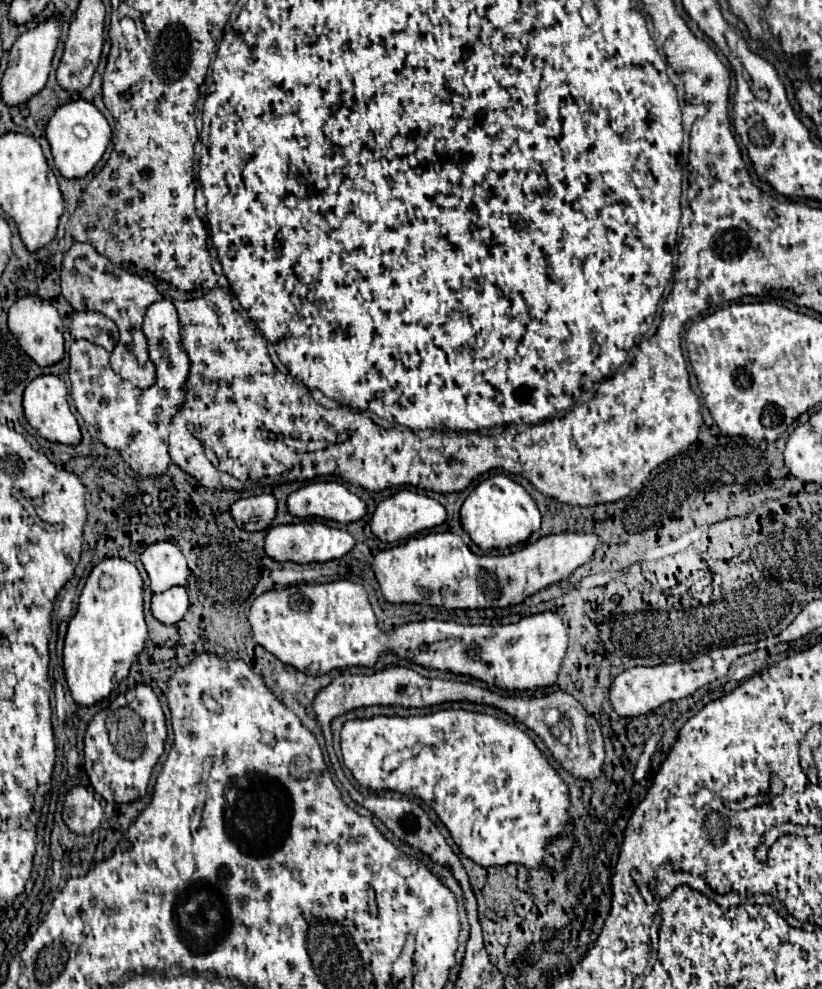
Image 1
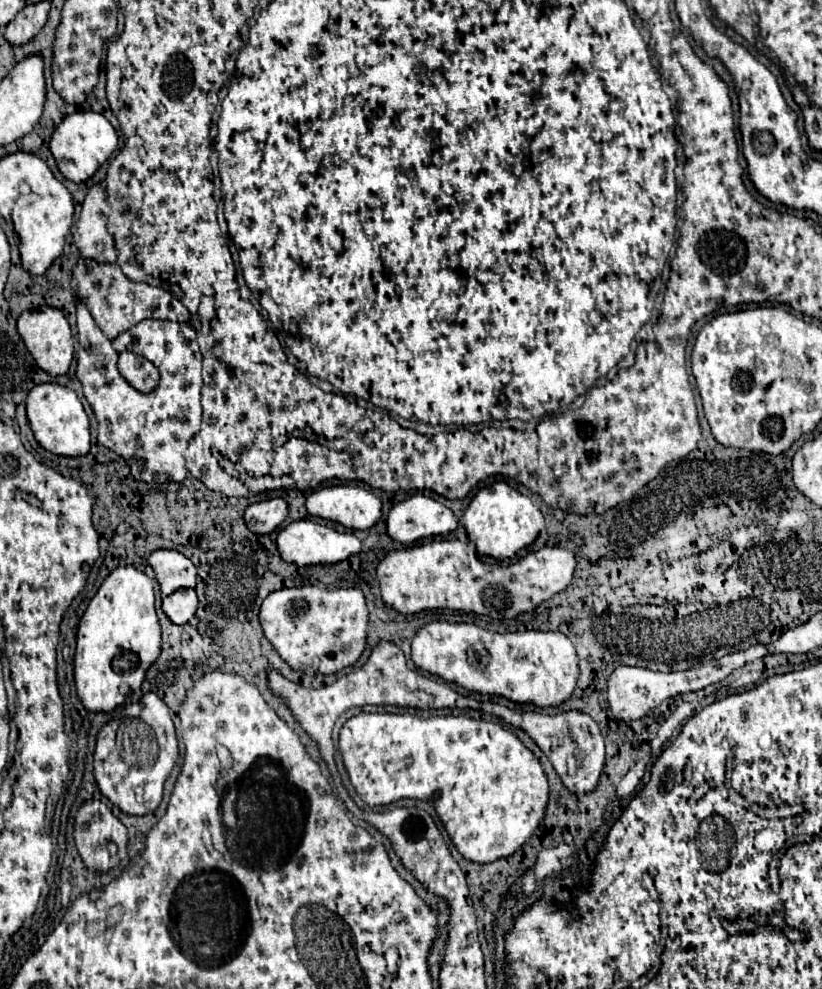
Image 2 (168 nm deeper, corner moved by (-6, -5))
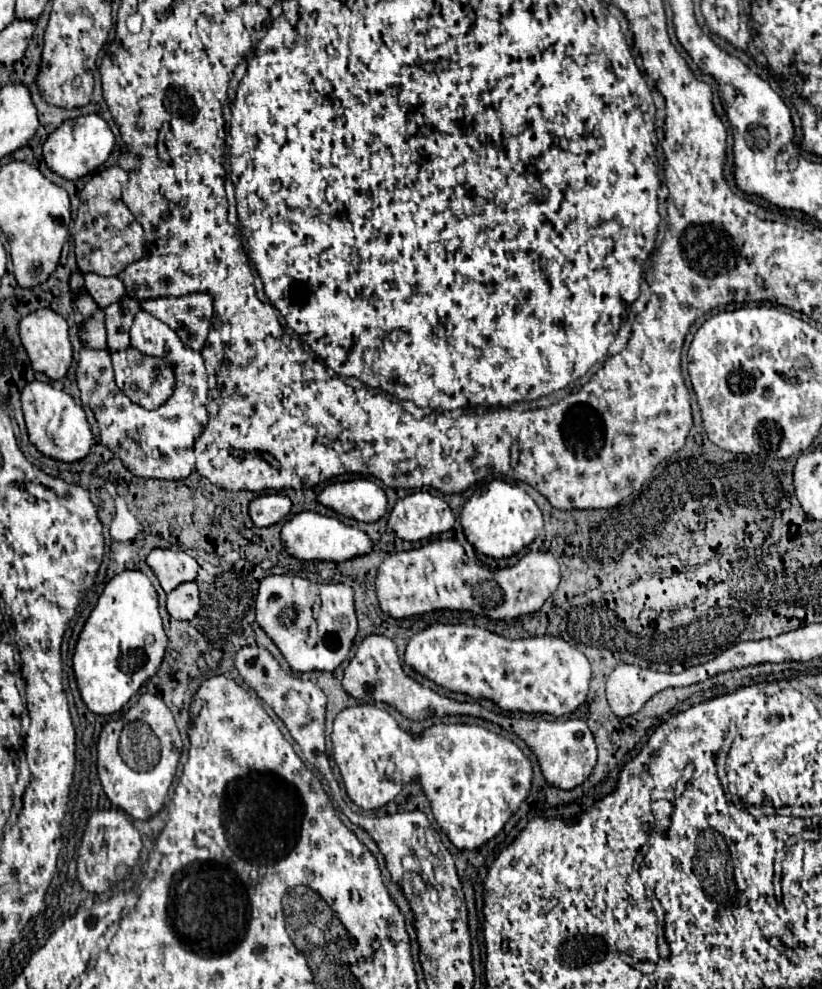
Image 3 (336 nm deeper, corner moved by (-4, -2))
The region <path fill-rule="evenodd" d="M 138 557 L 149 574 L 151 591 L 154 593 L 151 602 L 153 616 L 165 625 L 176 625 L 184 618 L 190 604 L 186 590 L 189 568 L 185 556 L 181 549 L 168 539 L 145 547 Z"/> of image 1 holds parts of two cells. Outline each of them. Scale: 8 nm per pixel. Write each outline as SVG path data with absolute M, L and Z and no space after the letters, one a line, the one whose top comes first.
M170 539L145 547L138 556L146 570L153 593L187 585L189 568L181 549Z
M184 586L169 588L165 592L154 593L151 610L153 616L165 625L176 625L184 618L189 608L189 597Z

